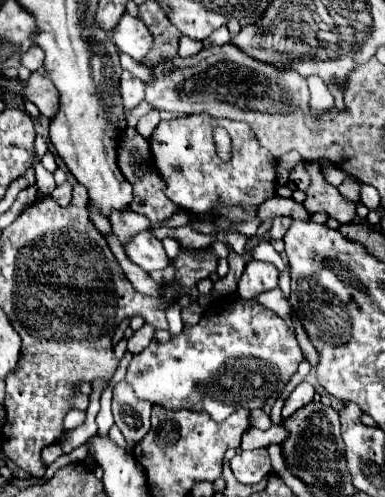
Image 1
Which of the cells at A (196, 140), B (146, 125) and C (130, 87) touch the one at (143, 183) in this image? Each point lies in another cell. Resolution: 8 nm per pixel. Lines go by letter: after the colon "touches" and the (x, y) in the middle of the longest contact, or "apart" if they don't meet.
A: touches (162, 177)
B: touches (138, 122)
C: touches (135, 105)

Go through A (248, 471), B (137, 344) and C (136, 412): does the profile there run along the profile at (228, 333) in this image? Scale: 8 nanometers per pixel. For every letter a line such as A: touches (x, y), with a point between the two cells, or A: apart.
A: apart
B: touches (144, 348)
C: touches (136, 395)

